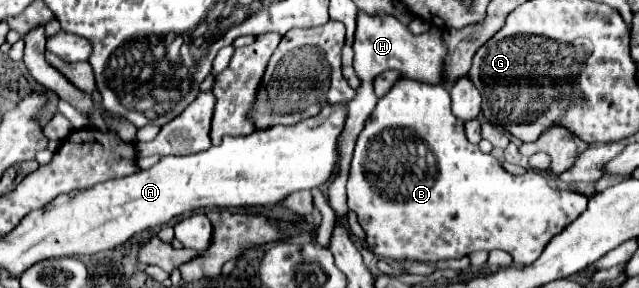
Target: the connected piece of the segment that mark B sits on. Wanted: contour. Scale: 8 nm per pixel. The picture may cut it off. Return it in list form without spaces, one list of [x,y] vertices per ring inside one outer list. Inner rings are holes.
[[[400,79],[390,93],[386,93],[376,109],[372,111],[372,115],[368,117],[358,141],[356,141],[356,149],[354,149],[354,159],[352,159],[352,167],[350,167],[350,177],[348,177],[348,207],[350,211],[356,213],[358,223],[362,225],[364,233],[366,233],[366,243],[368,249],[378,255],[378,257],[386,257],[386,259],[398,259],[398,261],[422,261],[422,263],[436,263],[440,259],[462,259],[468,253],[474,251],[494,251],[494,249],[502,249],[508,251],[514,257],[514,265],[530,265],[532,261],[536,261],[540,257],[540,253],[544,251],[544,245],[558,233],[562,231],[568,223],[572,223],[584,209],[586,209],[586,195],[576,193],[576,191],[568,191],[568,189],[554,189],[548,185],[546,177],[536,173],[536,171],[526,171],[524,175],[512,175],[508,173],[500,161],[492,155],[484,155],[478,145],[472,145],[466,135],[464,135],[464,123],[452,115],[450,111],[450,93],[446,91],[446,87],[442,85],[430,85],[430,83],[422,83],[422,81],[414,81],[414,79]]]

